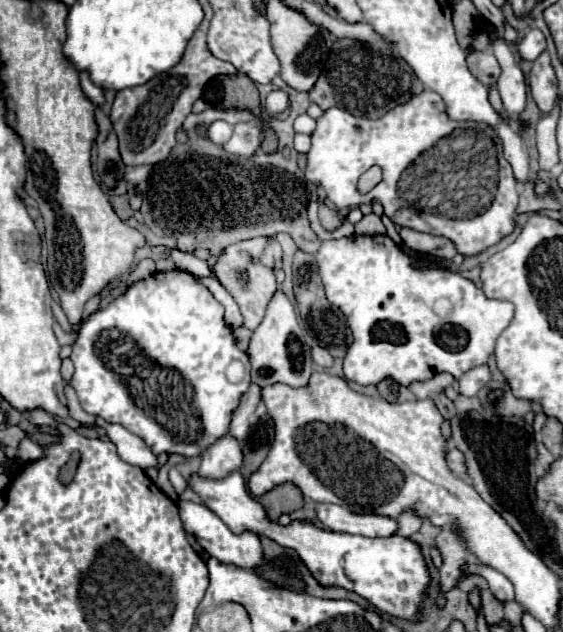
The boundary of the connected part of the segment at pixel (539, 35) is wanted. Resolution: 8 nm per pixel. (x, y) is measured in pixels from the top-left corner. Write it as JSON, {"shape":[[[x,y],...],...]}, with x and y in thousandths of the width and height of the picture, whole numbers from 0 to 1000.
{"shape":[[[943,46],[936,55],[933,55],[933,62],[925,65],[925,68],[918,68],[918,81],[922,81],[922,87],[929,90],[929,93],[940,93],[940,97],[950,97],[964,81],[968,81],[968,74],[972,74],[972,68],[968,68],[968,55],[964,55],[964,49],[961,46]]]}

